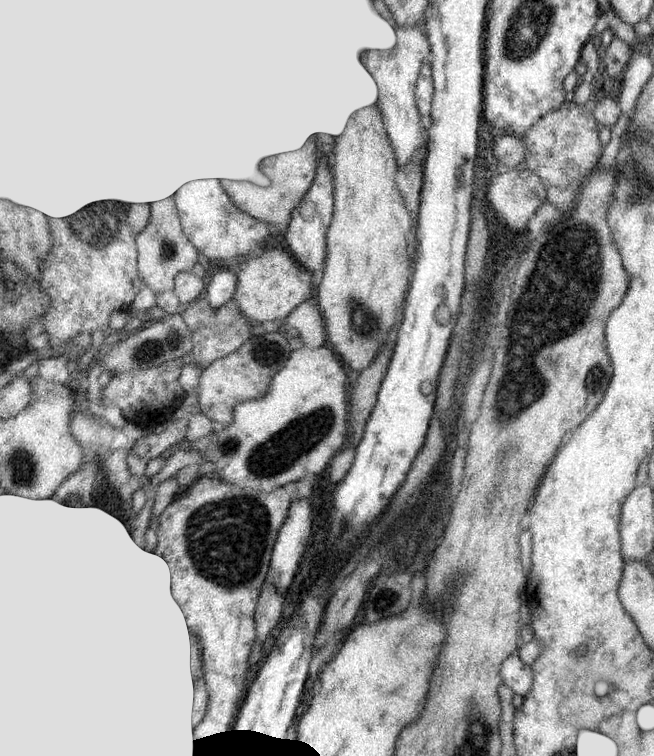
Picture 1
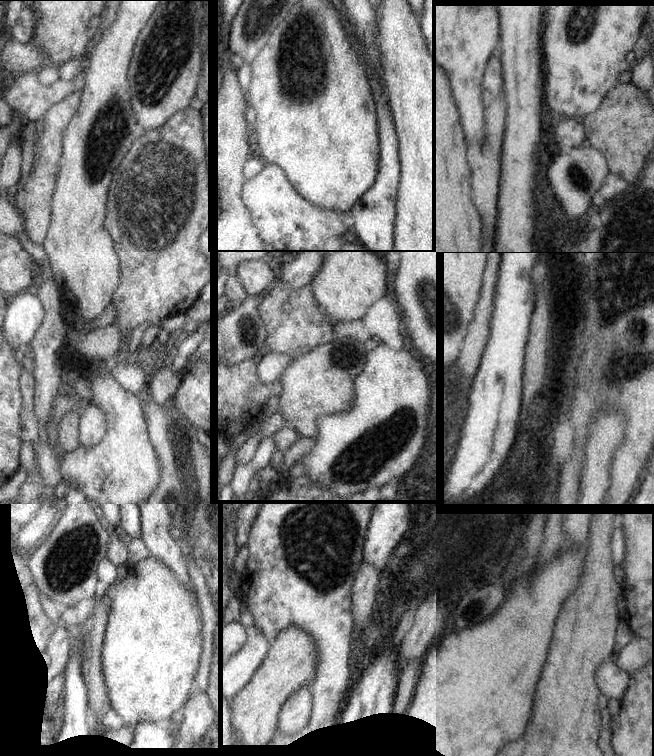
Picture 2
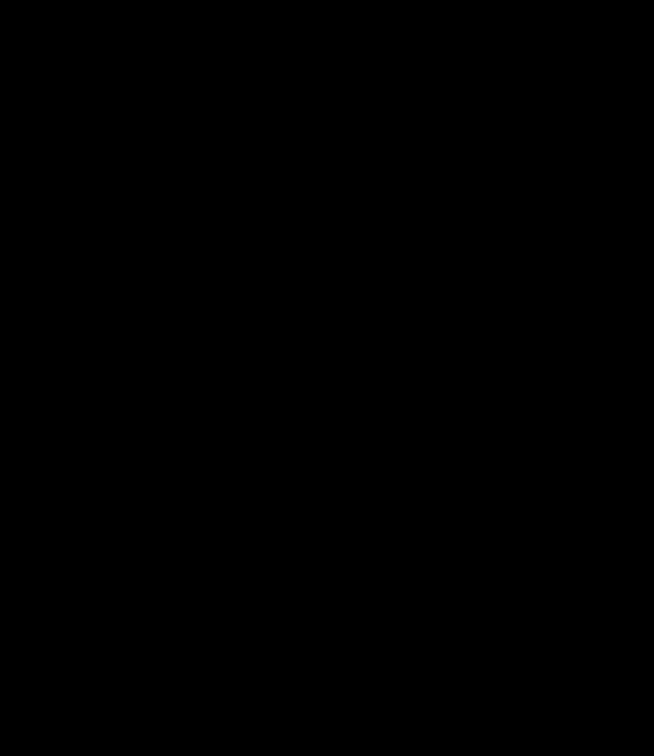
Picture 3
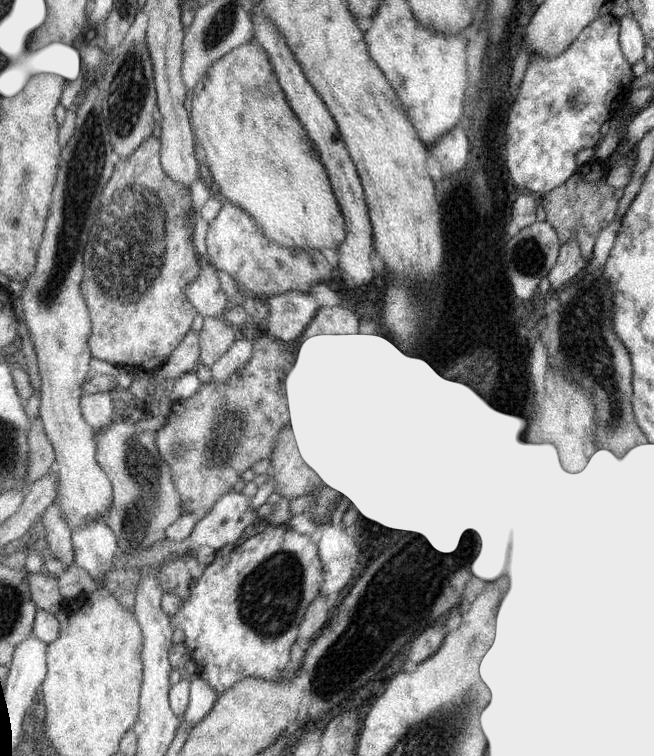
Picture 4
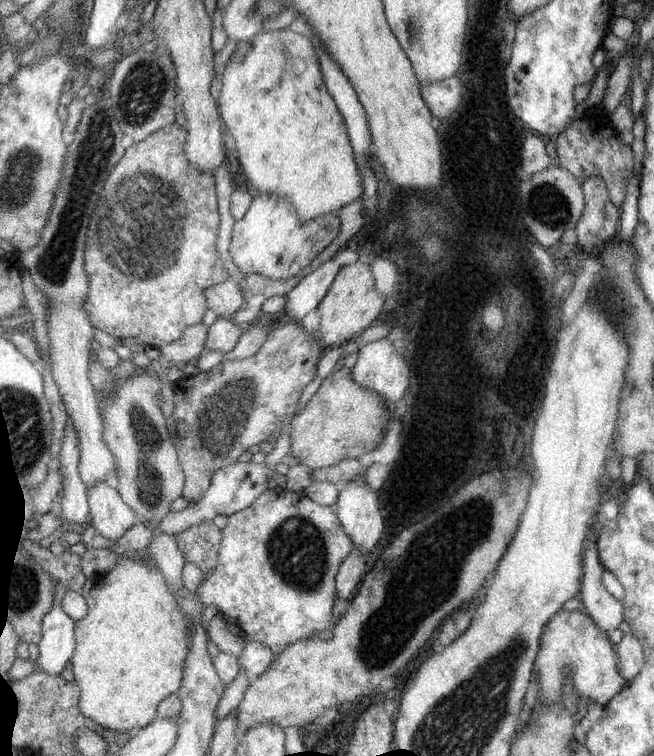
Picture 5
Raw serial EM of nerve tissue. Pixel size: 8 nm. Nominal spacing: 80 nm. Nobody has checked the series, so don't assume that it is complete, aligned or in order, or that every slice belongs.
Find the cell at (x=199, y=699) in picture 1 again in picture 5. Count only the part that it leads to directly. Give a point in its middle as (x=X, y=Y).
(x=262, y=749)

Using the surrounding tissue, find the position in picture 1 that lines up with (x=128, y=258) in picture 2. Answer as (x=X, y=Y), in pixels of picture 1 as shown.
(x=65, y=242)

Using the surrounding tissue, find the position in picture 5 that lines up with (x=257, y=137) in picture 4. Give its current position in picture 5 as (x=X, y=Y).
(x=291, y=118)

